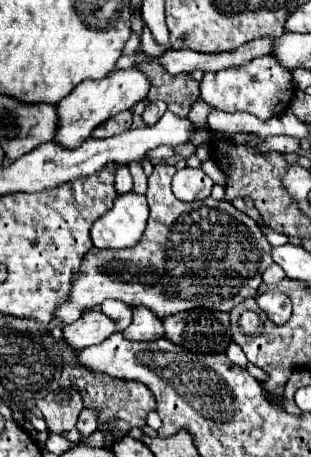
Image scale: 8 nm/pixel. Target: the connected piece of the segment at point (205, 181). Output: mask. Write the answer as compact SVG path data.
M180 169L172 179L172 191L180 201L206 199L212 189L212 179L202 169Z

